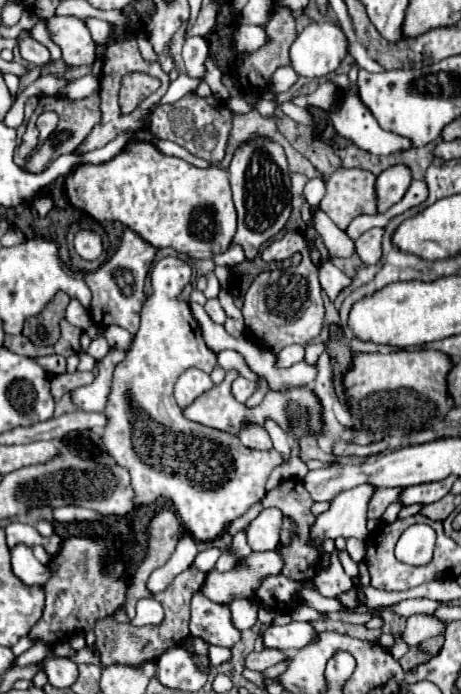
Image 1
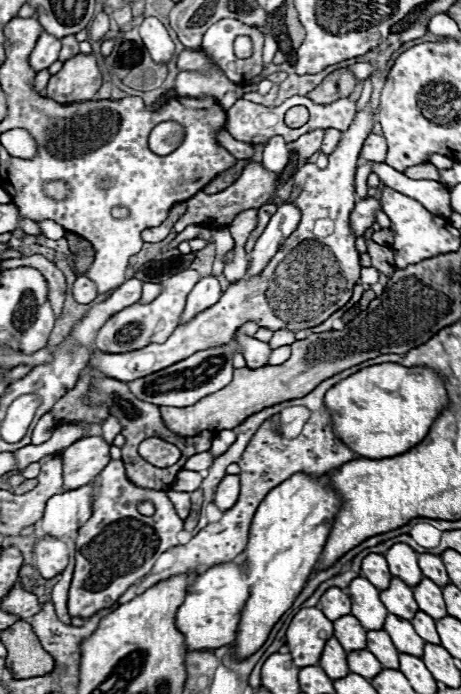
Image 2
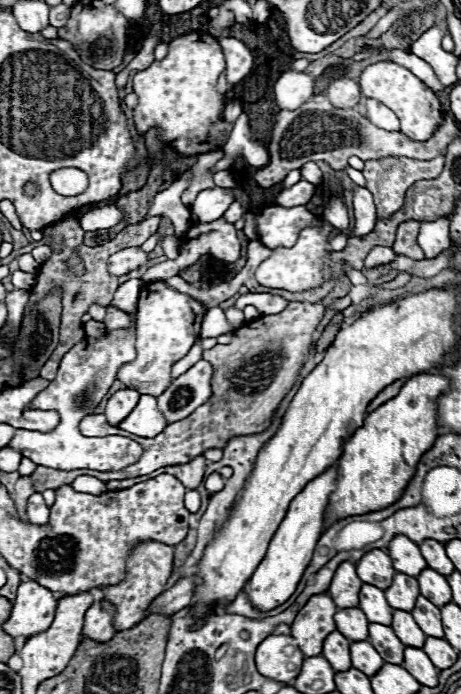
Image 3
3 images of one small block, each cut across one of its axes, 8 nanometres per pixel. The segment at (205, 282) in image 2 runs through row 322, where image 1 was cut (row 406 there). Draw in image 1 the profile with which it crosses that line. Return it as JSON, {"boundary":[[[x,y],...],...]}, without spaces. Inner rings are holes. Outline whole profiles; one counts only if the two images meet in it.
{"boundary":[[[188,368],[182,376],[178,376],[174,384],[174,398],[180,408],[192,404],[200,394],[210,390],[214,384],[210,376],[198,368]]]}

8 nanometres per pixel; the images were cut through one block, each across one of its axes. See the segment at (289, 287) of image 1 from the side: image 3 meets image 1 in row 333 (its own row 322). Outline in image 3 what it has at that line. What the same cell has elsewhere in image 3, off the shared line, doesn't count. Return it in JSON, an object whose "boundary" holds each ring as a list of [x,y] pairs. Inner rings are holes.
{"boundary":[[[288,302],[286,310],[280,314],[268,314],[260,316],[256,320],[246,322],[240,330],[234,332],[234,338],[226,346],[214,346],[204,352],[204,360],[208,360],[214,366],[212,384],[214,394],[206,404],[196,408],[188,418],[178,420],[174,424],[168,424],[158,436],[154,438],[140,438],[134,434],[126,434],[118,426],[108,424],[104,414],[90,414],[80,422],[80,432],[84,436],[108,436],[108,434],[122,434],[130,436],[138,444],[144,446],[142,458],[118,472],[94,472],[94,470],[52,470],[46,466],[38,466],[36,472],[30,476],[34,480],[36,492],[44,492],[46,488],[60,488],[62,484],[72,484],[76,476],[88,474],[96,476],[102,482],[108,480],[124,480],[124,478],[136,478],[142,474],[150,474],[158,468],[170,466],[170,464],[186,464],[186,460],[192,460],[194,456],[202,456],[210,448],[224,448],[230,438],[234,436],[250,436],[264,432],[272,418],[276,408],[280,406],[282,398],[290,392],[294,386],[300,368],[304,366],[308,352],[312,348],[312,334],[316,332],[316,326],[320,324],[322,316],[326,312],[324,302]]]}

